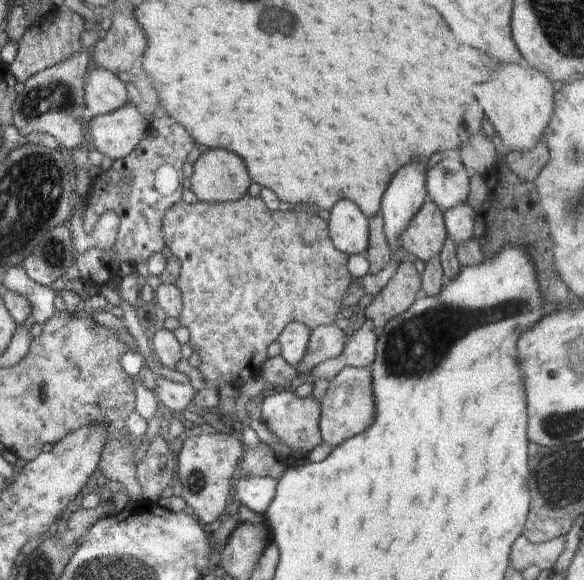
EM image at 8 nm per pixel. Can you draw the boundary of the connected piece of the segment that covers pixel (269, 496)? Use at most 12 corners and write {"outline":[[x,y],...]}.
{"outline":[[239,475],[232,488],[240,503],[265,516],[277,481]]}

